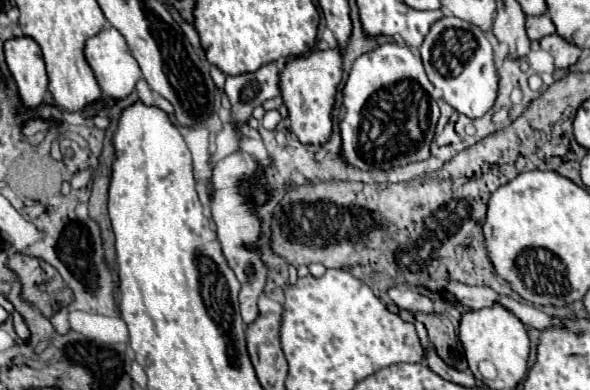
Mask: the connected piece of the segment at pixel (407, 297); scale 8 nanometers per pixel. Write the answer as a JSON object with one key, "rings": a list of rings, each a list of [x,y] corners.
{"rings":[[[392,287],[388,289],[388,297],[390,301],[400,307],[400,309],[406,309],[410,313],[418,313],[418,311],[424,311],[424,313],[430,313],[434,311],[432,309],[432,301],[412,289],[406,289],[406,287]]]}

